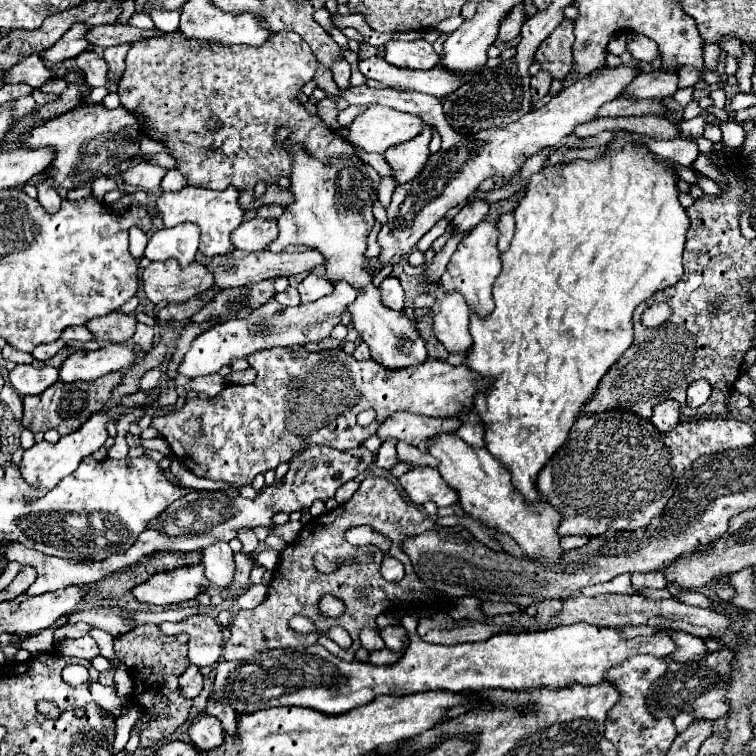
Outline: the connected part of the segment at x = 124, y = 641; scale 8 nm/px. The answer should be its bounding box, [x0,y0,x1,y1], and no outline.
[114,630,192,748]

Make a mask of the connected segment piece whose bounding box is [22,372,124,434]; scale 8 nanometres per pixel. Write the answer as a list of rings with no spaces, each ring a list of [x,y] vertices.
[[[110,372],[98,380],[90,380],[90,382],[56,382],[52,384],[46,392],[38,394],[38,396],[24,396],[24,410],[26,416],[22,418],[22,424],[32,430],[32,432],[46,432],[48,428],[56,428],[60,434],[70,434],[74,430],[78,430],[88,418],[90,414],[98,412],[98,408],[102,408],[108,398],[112,396],[112,390],[122,382],[124,374],[122,372]]]

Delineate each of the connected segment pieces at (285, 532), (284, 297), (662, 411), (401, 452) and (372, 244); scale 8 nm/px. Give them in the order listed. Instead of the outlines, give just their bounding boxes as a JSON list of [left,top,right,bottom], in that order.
[[272,522,302,542],[274,286,300,306],[650,398,680,432],[396,442,438,468],[366,222,381,261]]

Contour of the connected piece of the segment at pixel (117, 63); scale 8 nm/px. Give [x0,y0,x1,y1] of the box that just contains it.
[104,44,130,84]

